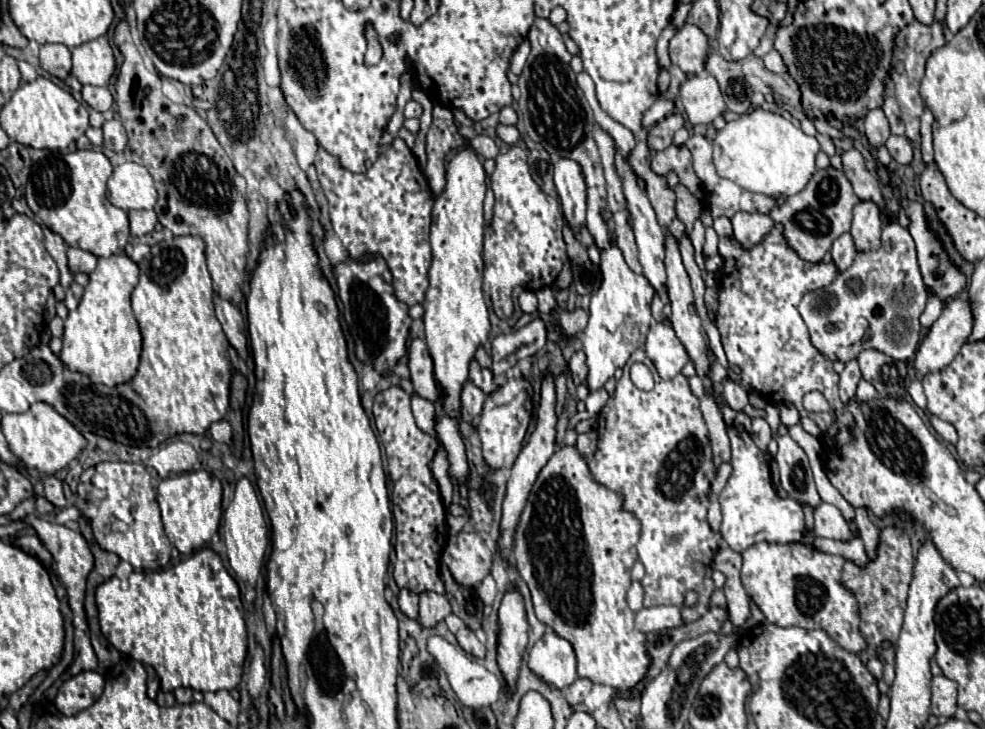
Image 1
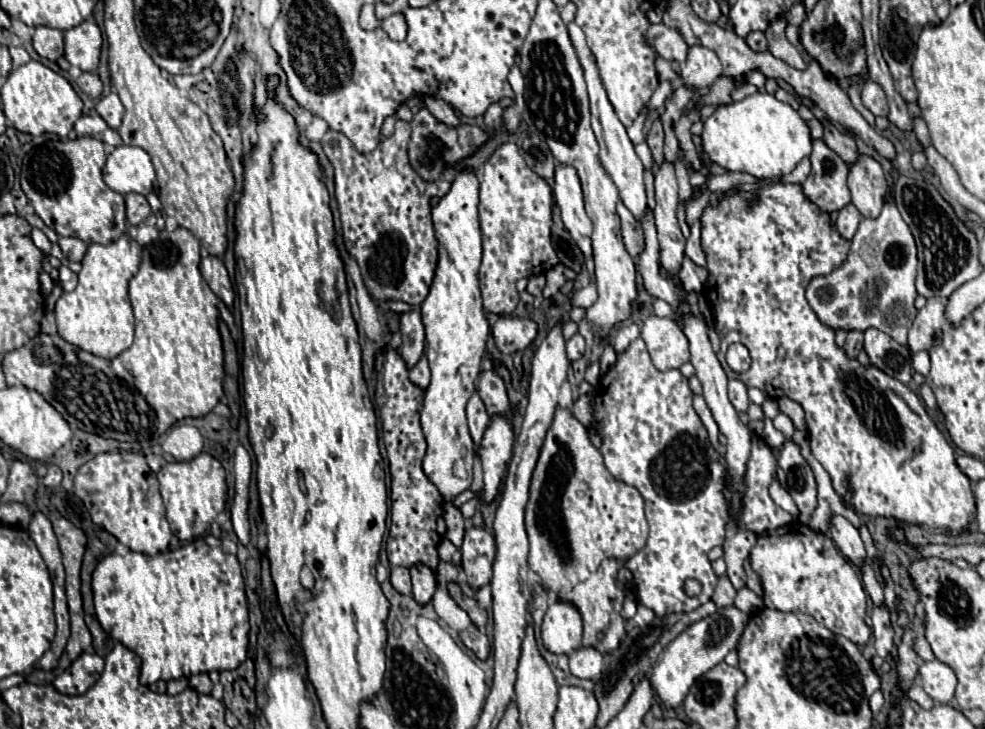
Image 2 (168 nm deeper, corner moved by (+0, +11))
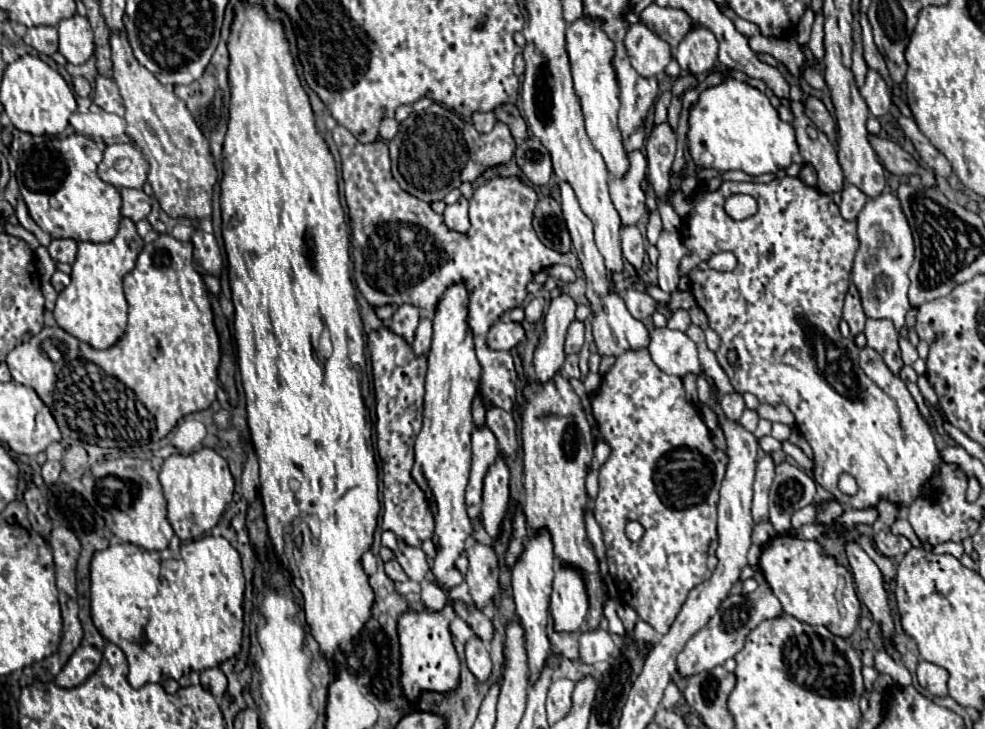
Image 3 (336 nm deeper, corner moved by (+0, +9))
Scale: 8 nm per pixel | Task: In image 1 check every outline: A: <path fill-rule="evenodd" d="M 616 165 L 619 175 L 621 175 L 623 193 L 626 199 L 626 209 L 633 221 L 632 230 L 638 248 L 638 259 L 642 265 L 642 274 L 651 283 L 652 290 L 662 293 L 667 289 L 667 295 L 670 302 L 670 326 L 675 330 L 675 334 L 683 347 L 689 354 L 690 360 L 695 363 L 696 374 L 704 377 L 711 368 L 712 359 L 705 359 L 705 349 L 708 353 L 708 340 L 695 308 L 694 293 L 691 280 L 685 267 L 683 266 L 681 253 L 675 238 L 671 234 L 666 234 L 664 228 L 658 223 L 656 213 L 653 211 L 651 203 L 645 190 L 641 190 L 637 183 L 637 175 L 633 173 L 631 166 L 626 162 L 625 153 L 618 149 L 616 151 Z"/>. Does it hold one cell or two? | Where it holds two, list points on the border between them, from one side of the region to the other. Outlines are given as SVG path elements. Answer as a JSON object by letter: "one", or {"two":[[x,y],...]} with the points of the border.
{"A":{"two":[[665,233],[664,267],[666,286]]}}

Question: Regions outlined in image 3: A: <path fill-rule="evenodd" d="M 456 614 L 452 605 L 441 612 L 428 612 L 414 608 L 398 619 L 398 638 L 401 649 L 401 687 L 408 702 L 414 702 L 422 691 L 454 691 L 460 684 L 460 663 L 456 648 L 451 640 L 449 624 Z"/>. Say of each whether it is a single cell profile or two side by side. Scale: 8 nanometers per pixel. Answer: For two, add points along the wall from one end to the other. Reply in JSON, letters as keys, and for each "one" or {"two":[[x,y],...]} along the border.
{"A":"one"}

